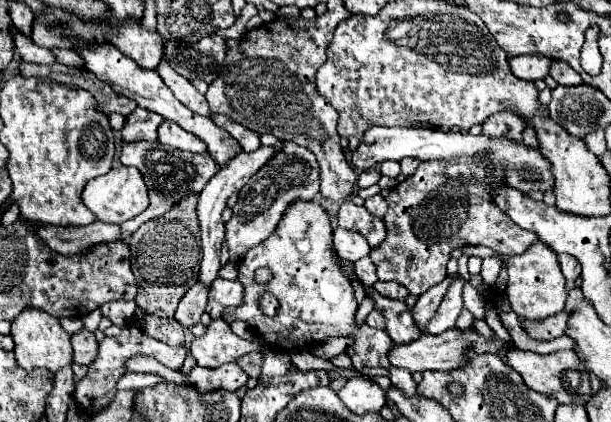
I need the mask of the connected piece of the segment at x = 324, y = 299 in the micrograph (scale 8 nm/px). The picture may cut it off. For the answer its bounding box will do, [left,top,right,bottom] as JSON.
[223,202,417,394]

